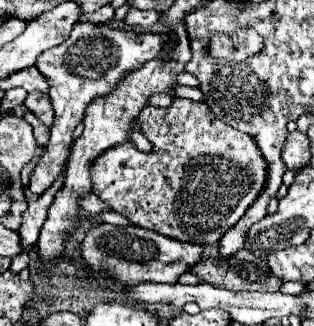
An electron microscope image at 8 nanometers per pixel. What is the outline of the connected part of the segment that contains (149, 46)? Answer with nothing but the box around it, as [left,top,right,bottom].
[28,23,168,195]

